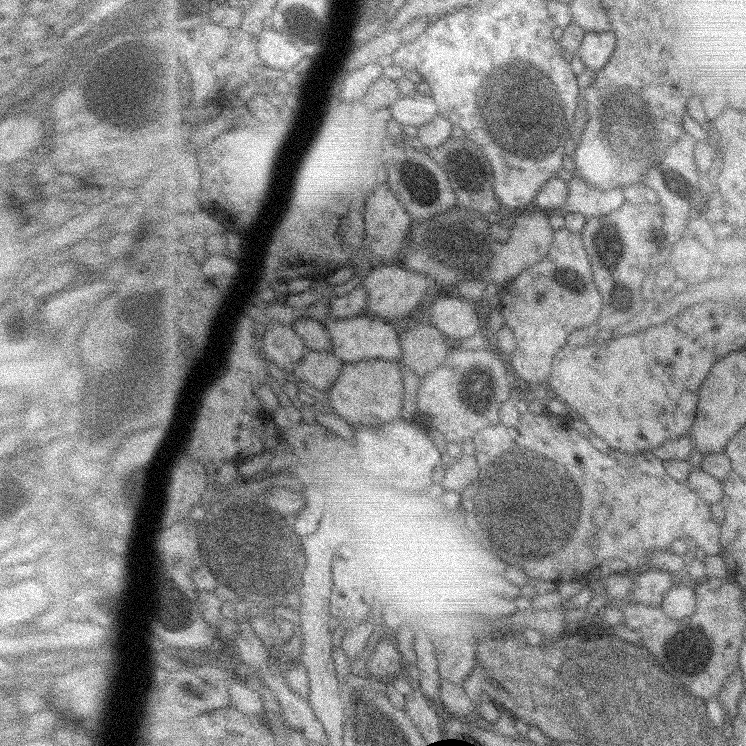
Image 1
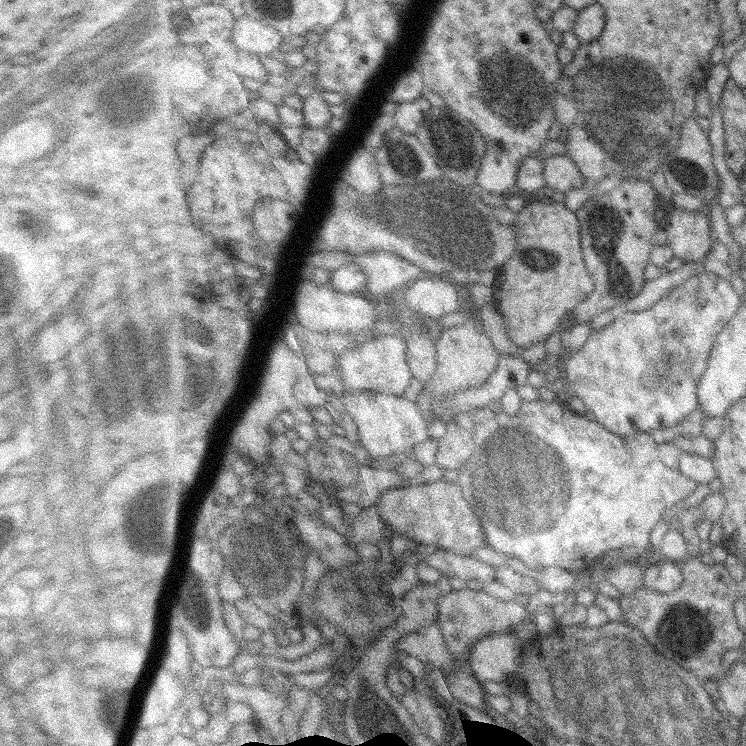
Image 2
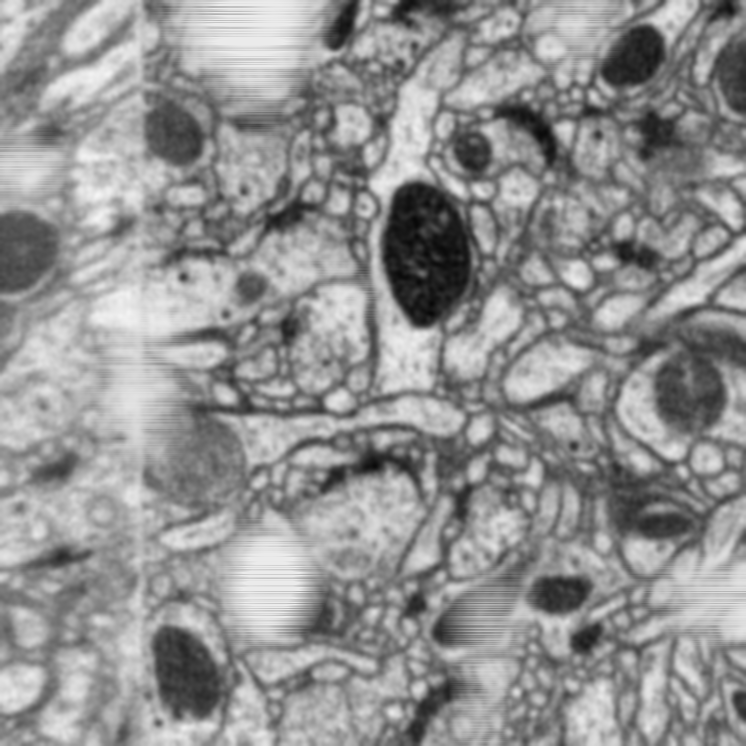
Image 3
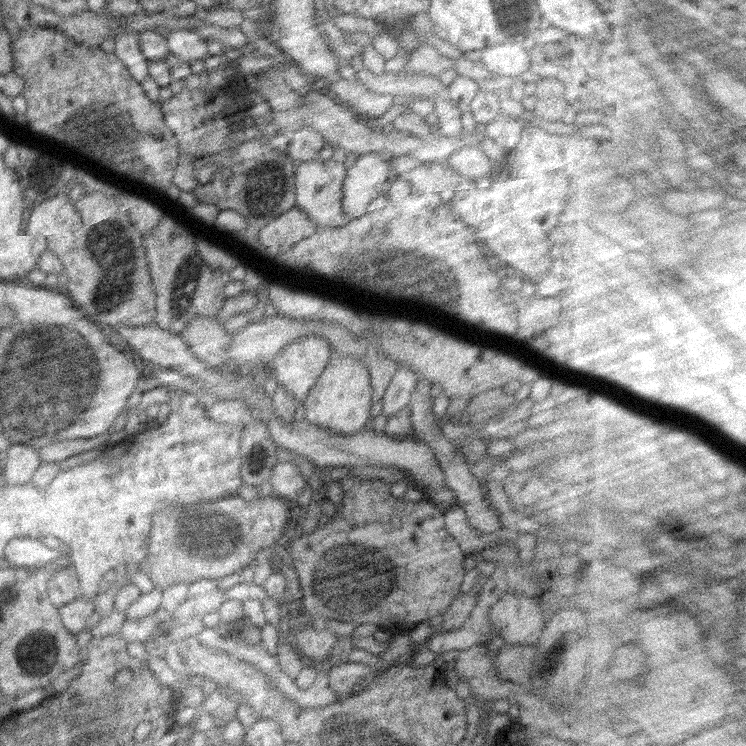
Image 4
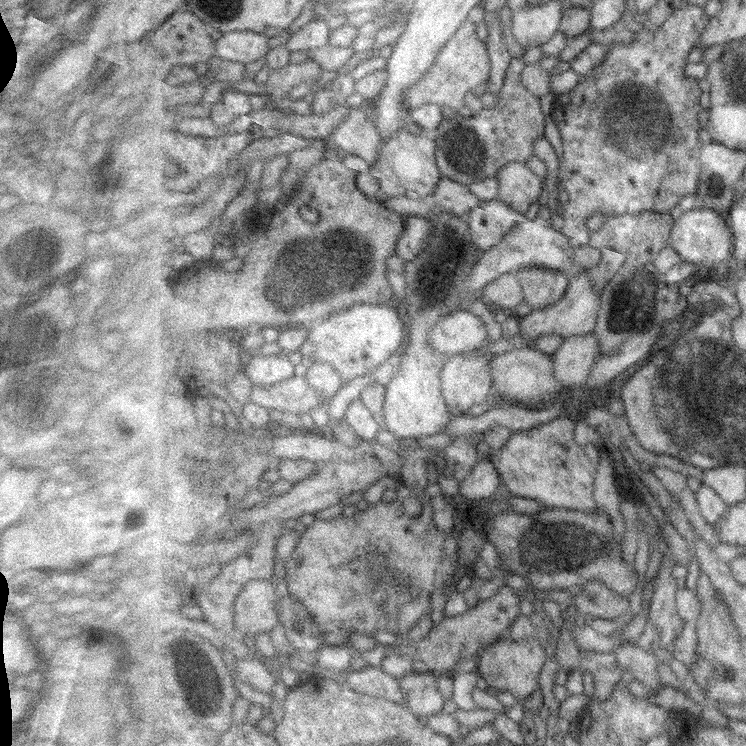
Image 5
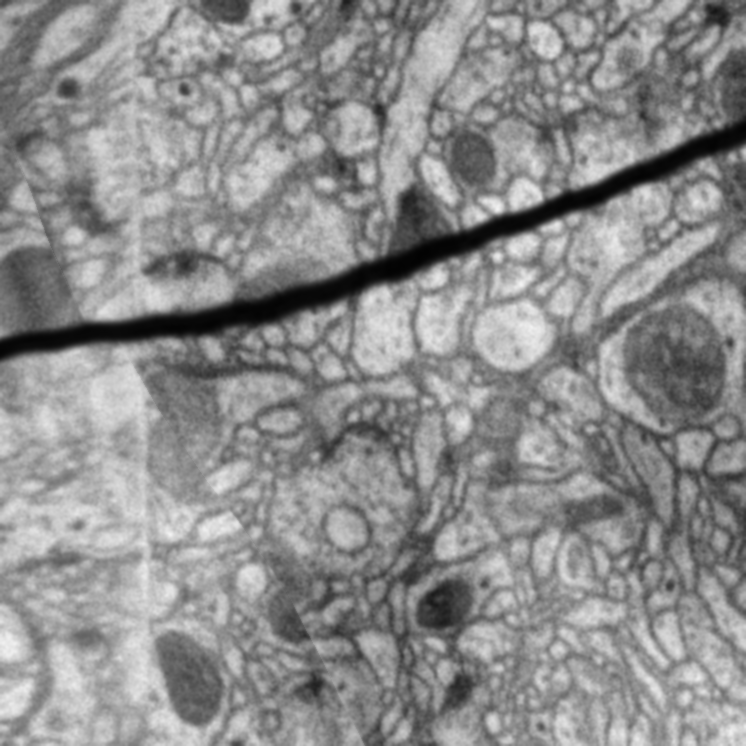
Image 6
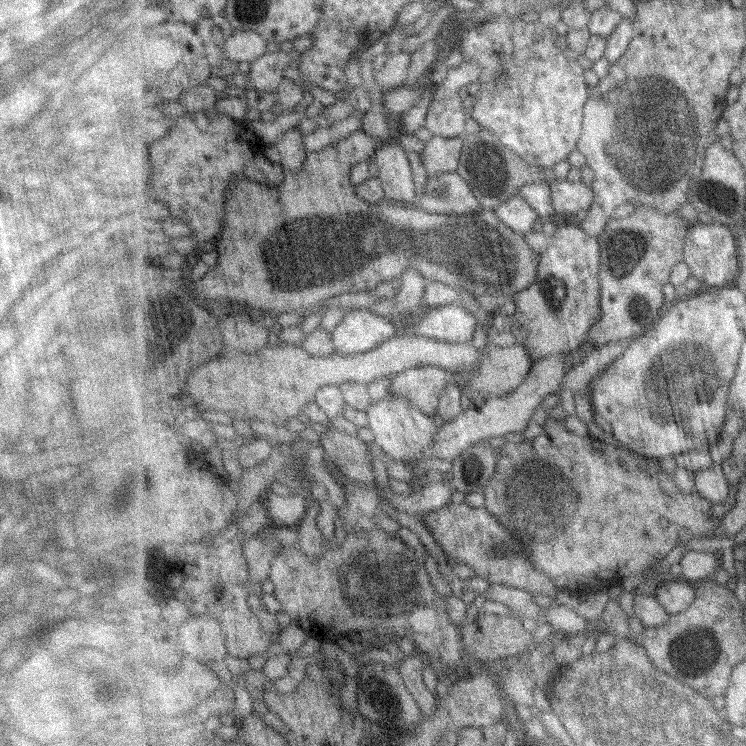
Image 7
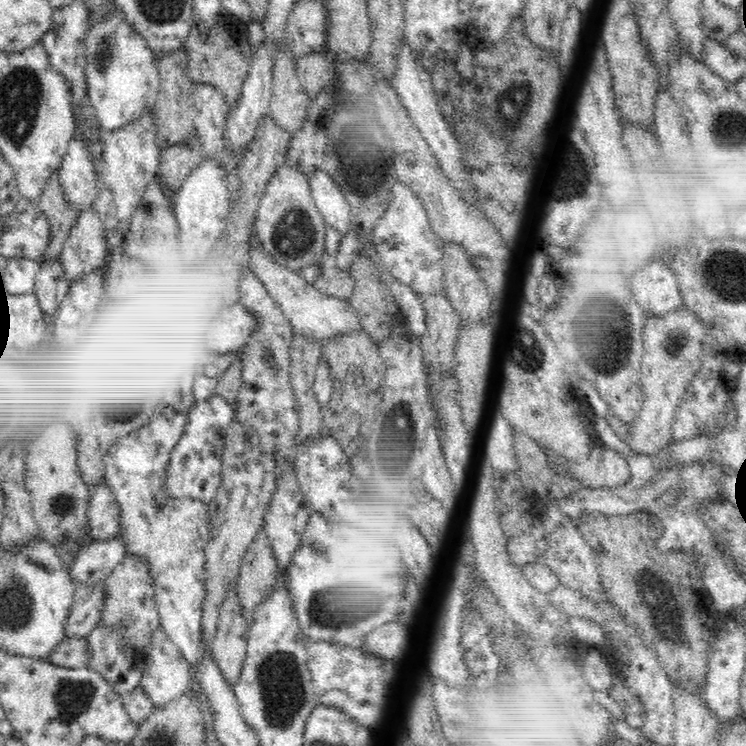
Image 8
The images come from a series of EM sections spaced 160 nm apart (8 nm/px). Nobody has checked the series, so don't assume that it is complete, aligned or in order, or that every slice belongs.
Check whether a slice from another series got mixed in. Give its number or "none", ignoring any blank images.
8

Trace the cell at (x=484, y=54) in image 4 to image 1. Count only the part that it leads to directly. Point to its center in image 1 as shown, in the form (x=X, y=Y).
(x=277, y=50)

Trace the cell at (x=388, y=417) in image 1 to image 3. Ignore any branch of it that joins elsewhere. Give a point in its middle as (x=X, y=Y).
(x=466, y=357)

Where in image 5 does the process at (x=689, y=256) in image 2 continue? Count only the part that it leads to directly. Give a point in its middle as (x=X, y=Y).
(x=702, y=237)

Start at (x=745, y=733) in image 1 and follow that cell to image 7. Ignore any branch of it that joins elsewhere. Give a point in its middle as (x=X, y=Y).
(x=743, y=700)

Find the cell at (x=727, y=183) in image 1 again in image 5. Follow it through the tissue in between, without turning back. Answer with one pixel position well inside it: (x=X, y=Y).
(x=742, y=87)

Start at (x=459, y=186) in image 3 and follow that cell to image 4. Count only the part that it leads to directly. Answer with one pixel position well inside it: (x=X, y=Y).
(x=317, y=186)

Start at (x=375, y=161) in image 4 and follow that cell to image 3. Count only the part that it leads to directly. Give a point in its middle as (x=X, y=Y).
(x=352, y=126)

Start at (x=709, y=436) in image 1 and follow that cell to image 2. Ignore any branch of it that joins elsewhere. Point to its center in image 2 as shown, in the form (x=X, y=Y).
(x=738, y=351)

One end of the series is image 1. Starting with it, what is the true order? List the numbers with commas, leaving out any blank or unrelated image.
1, 2, 7, 4, 5, 6, 3

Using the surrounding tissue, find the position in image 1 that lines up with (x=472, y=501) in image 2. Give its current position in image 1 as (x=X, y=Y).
(x=475, y=518)

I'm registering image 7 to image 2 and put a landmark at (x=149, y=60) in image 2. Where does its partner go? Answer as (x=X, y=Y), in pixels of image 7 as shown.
(x=126, y=36)

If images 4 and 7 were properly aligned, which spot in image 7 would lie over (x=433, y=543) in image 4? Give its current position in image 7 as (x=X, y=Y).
(x=298, y=549)

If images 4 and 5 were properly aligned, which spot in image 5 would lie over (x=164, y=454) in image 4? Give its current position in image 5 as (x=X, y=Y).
(x=588, y=475)

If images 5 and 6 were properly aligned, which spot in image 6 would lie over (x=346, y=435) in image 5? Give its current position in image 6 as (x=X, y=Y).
(x=311, y=384)

